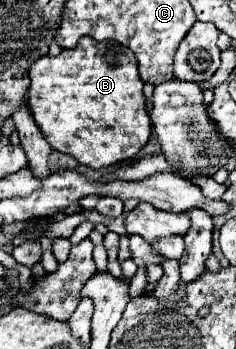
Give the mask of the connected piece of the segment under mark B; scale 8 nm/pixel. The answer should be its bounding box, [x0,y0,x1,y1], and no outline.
[25,37,151,169]

